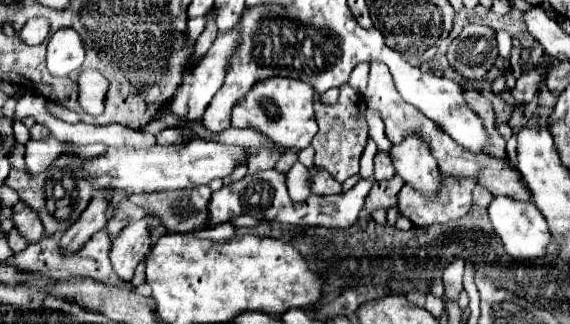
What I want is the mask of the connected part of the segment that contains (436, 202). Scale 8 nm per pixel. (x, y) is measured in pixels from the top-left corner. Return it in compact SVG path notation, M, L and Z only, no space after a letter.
M443 177L443 191L437 193L433 199L425 199L409 185L403 185L397 195L397 211L419 227L449 223L453 219L463 217L471 209L473 187L475 179Z

